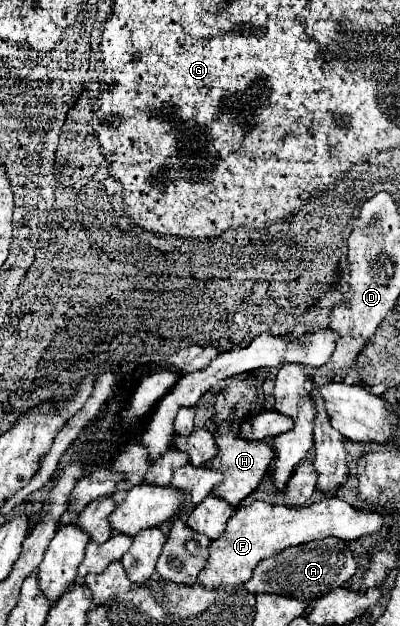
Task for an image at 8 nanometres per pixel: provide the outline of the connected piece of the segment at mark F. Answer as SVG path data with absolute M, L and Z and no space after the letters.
M324 497L310 507L288 509L284 505L268 505L264 501L252 501L232 515L222 537L210 543L210 559L206 569L200 573L198 583L204 587L220 585L240 585L252 577L254 567L264 561L264 557L274 557L276 553L296 547L308 541L318 541L324 537L338 537L344 541L354 541L362 535L380 531L384 519L380 513L366 513L350 507L338 497Z

